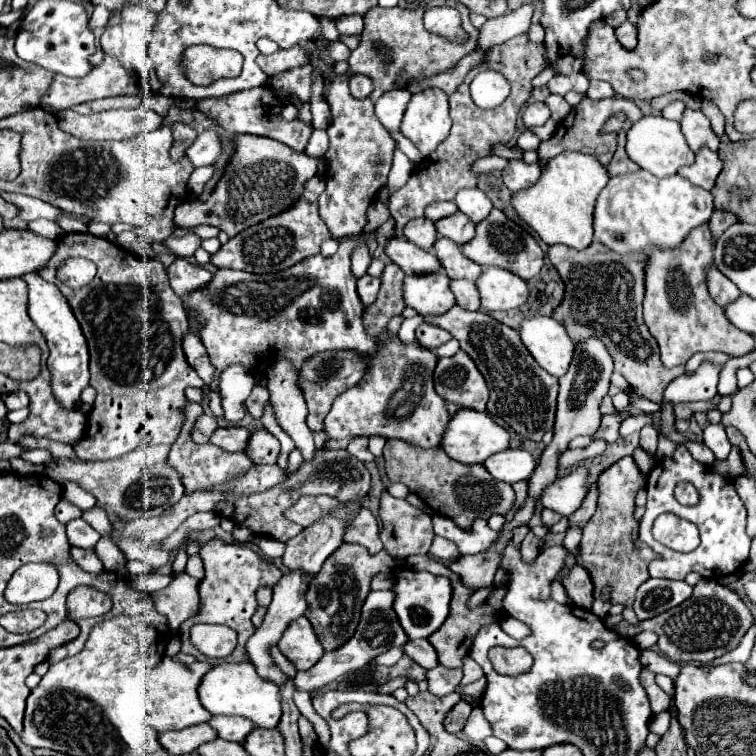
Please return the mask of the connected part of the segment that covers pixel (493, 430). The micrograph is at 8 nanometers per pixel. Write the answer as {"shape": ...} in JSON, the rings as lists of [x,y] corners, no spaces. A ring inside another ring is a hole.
{"shape":[[[462,408],[454,416],[450,416],[446,430],[442,434],[442,440],[440,440],[440,448],[444,448],[444,452],[456,462],[482,464],[490,454],[496,454],[508,448],[508,442],[510,442],[508,432],[502,426],[498,426],[486,412]]]}

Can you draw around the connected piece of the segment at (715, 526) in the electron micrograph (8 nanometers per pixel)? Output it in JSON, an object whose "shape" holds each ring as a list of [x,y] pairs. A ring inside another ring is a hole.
{"shape":[[[678,446],[676,452],[672,454],[672,458],[660,460],[656,464],[656,468],[652,468],[652,472],[646,478],[646,492],[648,492],[648,504],[646,504],[646,512],[640,520],[640,540],[644,544],[648,544],[654,550],[654,554],[658,556],[648,566],[652,578],[684,580],[686,574],[690,574],[690,572],[696,572],[702,578],[720,578],[720,576],[736,574],[742,568],[742,564],[746,564],[748,552],[750,552],[750,538],[744,530],[746,528],[746,508],[744,508],[742,500],[738,498],[732,480],[726,480],[724,476],[714,474],[708,466],[696,462],[684,446]],[[678,482],[692,482],[696,486],[696,490],[700,492],[700,498],[702,498],[700,504],[696,504],[692,508],[682,506],[682,504],[678,506],[678,502],[674,498],[674,486]],[[664,512],[672,512],[698,526],[700,546],[694,552],[674,552],[654,540],[652,522],[656,520],[658,514],[664,514]]]}

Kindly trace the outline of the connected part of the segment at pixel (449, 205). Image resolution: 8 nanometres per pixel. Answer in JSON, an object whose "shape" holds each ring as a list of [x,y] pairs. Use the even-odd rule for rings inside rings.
{"shape":[[[432,202],[432,206],[428,206],[424,214],[426,214],[432,222],[436,222],[436,220],[440,220],[440,218],[446,218],[446,216],[454,214],[456,210],[458,210],[458,208],[454,206],[454,202]]]}

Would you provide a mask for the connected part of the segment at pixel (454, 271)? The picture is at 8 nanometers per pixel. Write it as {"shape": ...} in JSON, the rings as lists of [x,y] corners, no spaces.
{"shape":[[[438,238],[432,250],[440,258],[440,264],[442,264],[444,272],[448,274],[448,278],[476,280],[476,274],[480,274],[480,270],[482,270],[478,264],[464,258],[464,254],[460,252],[460,246],[448,238]]]}

